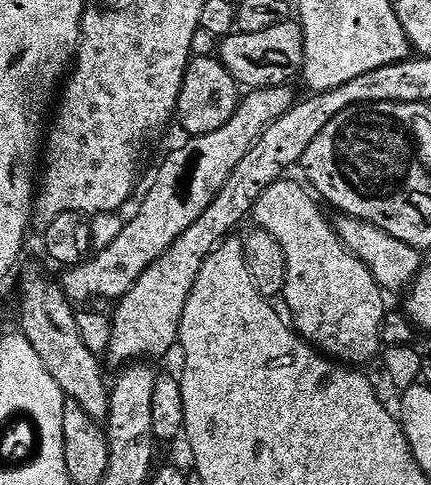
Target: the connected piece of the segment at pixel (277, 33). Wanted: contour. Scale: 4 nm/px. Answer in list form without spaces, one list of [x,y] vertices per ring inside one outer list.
[[[288,21],[281,25],[273,25],[273,29],[265,29],[261,33],[232,33],[222,40],[217,47],[217,58],[223,62],[225,69],[234,77],[243,89],[257,87],[282,87],[290,84],[291,78],[298,76],[303,69],[303,29],[298,22]]]

